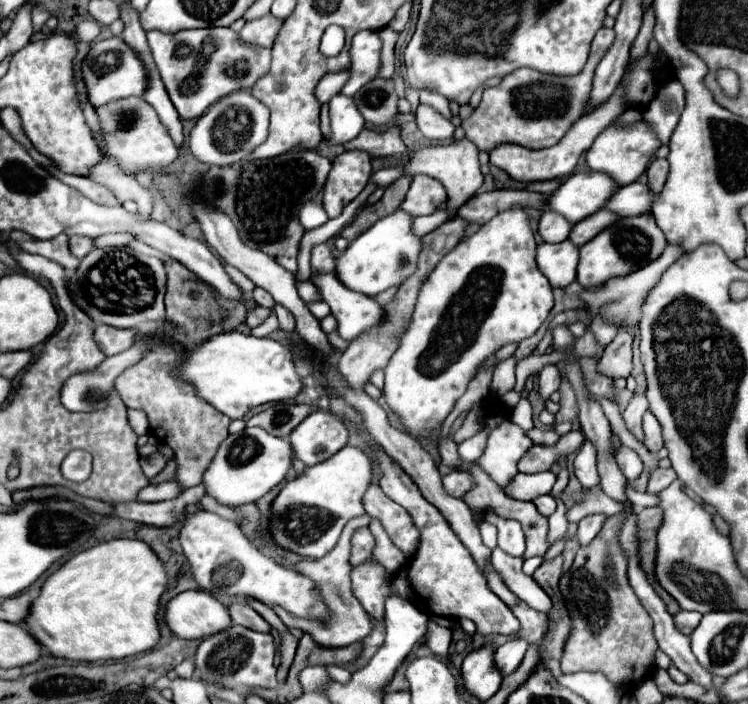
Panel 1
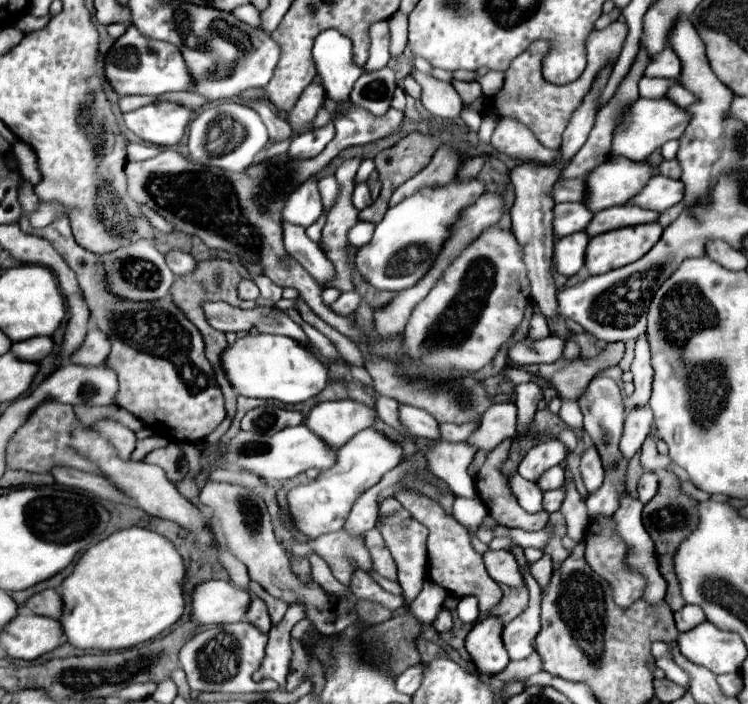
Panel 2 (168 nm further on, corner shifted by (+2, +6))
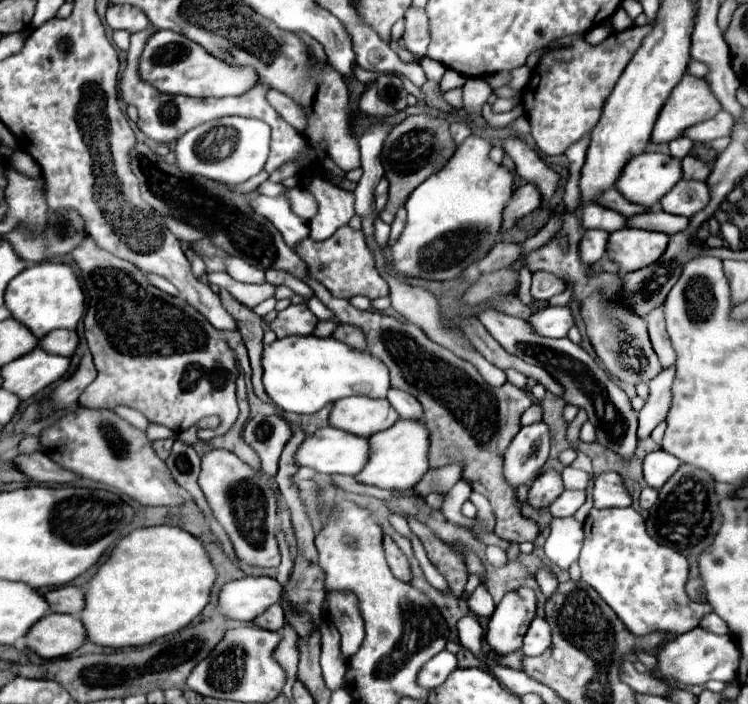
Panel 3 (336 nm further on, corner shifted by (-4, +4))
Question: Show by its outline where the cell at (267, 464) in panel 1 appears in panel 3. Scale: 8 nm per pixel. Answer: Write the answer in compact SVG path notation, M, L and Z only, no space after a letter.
M324 427L318 429L312 437L306 437L306 441L300 445L298 453L296 453L296 463L300 467L312 467L318 473L326 473L326 475L358 475L370 459L370 439L368 437L360 437L360 435L352 435L348 431L340 431L336 427Z

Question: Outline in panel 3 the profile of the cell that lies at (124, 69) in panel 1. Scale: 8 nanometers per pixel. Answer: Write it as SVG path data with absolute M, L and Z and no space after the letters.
M158 31L140 57L140 75L162 93L180 93L190 97L228 97L244 95L258 85L258 75L252 67L230 65L216 59L202 45L192 43L188 37L174 31Z

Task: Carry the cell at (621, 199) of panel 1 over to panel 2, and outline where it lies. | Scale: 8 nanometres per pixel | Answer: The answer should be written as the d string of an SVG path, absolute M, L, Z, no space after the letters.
M654 175L646 187L642 189L642 193L636 193L630 203L650 209L650 211L664 211L672 205L676 205L684 195L684 185L682 181L674 181L662 175Z

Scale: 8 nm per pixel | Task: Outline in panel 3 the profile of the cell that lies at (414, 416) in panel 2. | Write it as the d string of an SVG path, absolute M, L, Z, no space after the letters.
M392 387L388 391L388 397L386 399L392 403L392 407L400 413L402 419L420 419L422 417L420 403L414 397L410 397L408 393L404 393L404 391Z

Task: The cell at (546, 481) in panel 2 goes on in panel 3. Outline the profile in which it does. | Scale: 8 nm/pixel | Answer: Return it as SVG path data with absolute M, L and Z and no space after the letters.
M564 467L562 479L564 479L566 489L586 489L588 481L590 481L590 475L580 471L580 469L574 469L574 467Z

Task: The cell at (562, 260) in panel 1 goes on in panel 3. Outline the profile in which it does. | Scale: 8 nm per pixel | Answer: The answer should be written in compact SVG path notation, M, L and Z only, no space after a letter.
M602 229L586 231L584 237L582 237L582 243L580 243L580 257L582 257L582 261L592 265L598 259L602 259L604 253L606 253L608 237L610 237L610 233L602 231Z

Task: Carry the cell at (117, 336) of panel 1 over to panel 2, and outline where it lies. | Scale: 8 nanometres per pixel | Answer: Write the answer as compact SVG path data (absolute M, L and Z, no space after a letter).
M92 327L82 347L70 357L70 361L80 363L80 365L98 365L106 361L108 353L110 353L110 337L106 337L106 333L102 333L100 329Z

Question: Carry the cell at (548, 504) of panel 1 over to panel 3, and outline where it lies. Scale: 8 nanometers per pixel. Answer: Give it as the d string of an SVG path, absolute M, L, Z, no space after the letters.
M564 491L552 505L550 513L554 517L572 517L586 501L586 491Z

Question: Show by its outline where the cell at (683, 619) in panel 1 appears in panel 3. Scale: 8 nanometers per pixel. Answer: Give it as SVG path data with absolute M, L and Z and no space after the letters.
M716 613L706 615L706 617L702 619L700 627L706 629L706 631L710 631L710 633L716 633L716 635L728 635L728 633L730 633L730 631L728 631L728 625L726 625Z

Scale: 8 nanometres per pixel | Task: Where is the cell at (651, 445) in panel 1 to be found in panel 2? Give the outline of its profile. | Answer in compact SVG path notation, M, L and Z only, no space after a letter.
M650 433L642 445L642 467L646 471L664 471L670 465L670 457L668 455L660 455L656 449L656 439Z

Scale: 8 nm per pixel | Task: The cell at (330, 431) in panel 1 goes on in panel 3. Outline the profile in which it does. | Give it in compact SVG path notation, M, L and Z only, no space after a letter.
M346 397L334 403L330 413L330 425L354 435L370 437L378 431L392 427L398 421L396 409L388 399Z

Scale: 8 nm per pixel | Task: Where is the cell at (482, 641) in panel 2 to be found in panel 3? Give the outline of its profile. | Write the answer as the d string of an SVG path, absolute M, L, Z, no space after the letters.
M520 587L504 595L490 617L486 639L490 647L500 653L512 653L522 647L524 631L536 617L536 593L530 587Z

